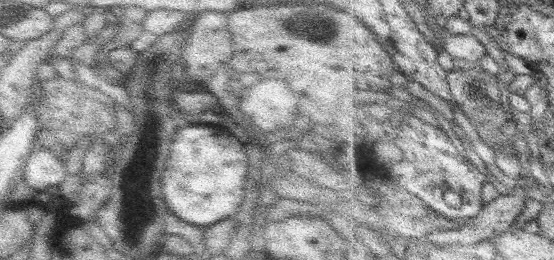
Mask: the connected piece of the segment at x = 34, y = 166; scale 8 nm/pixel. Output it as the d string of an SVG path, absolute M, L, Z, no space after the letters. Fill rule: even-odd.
M38 146L30 156L23 180L36 192L45 192L47 186L59 187L67 176L64 158L47 146Z

